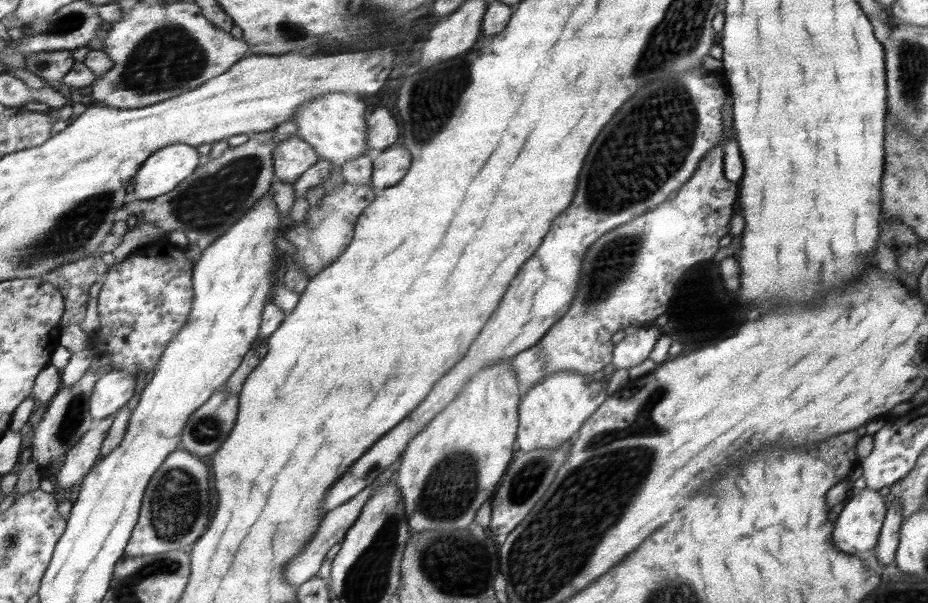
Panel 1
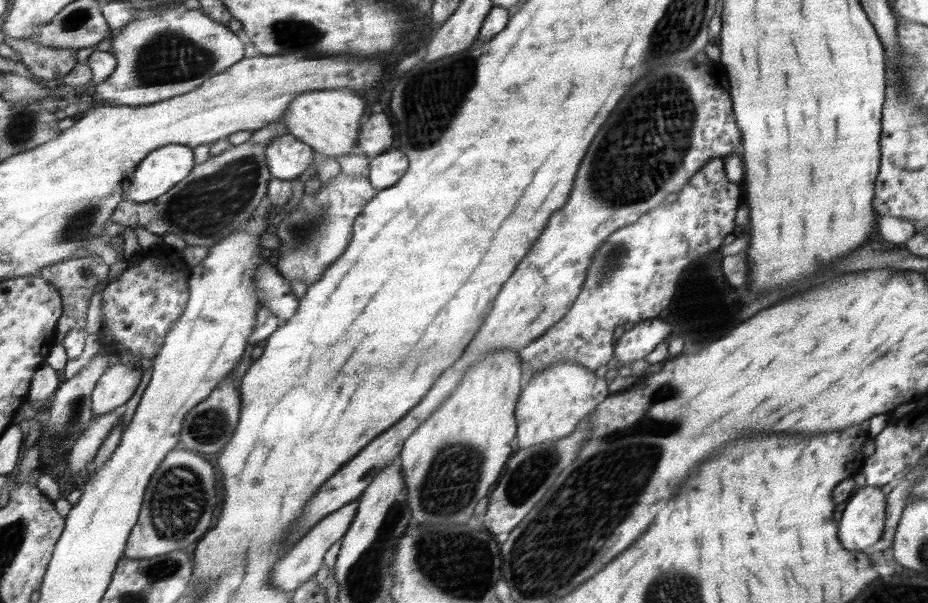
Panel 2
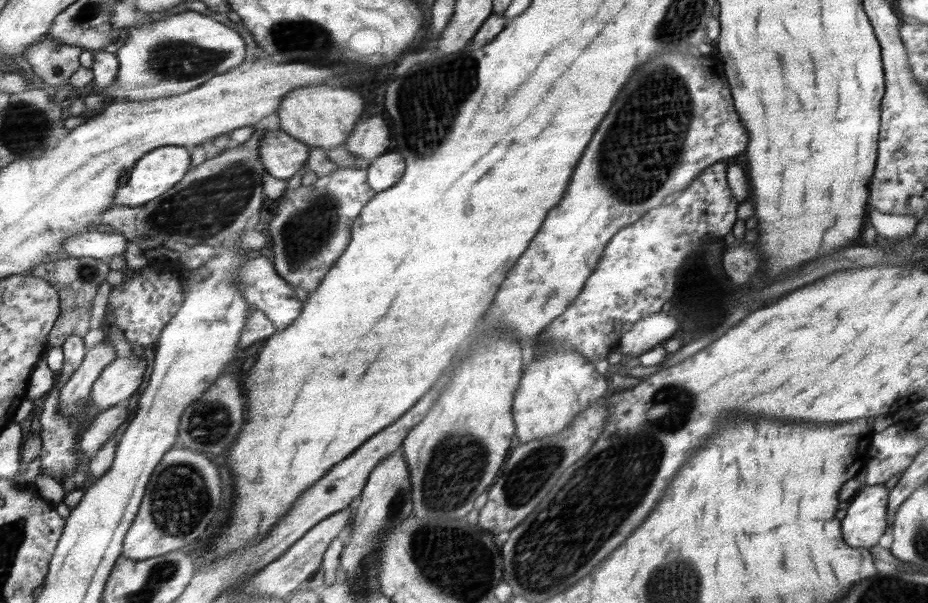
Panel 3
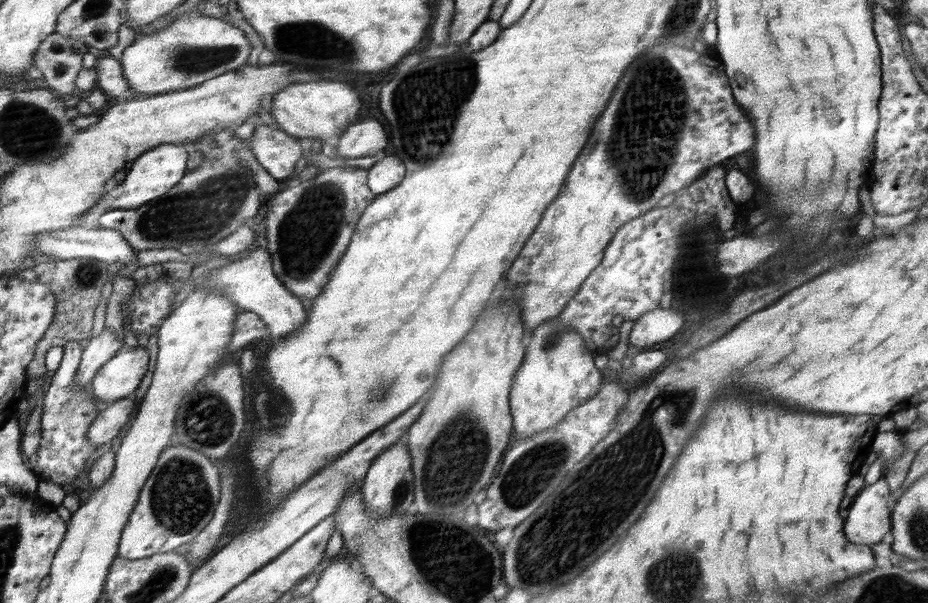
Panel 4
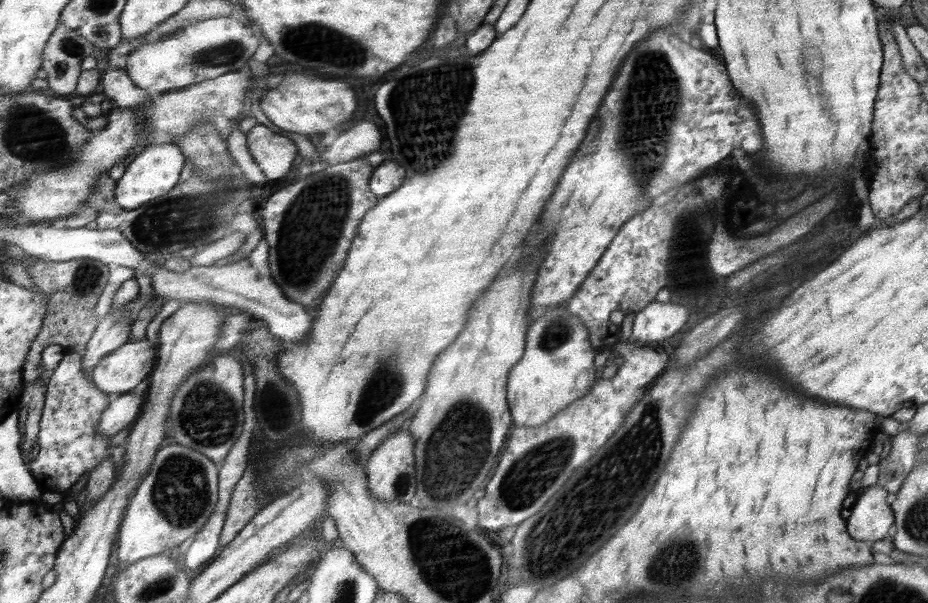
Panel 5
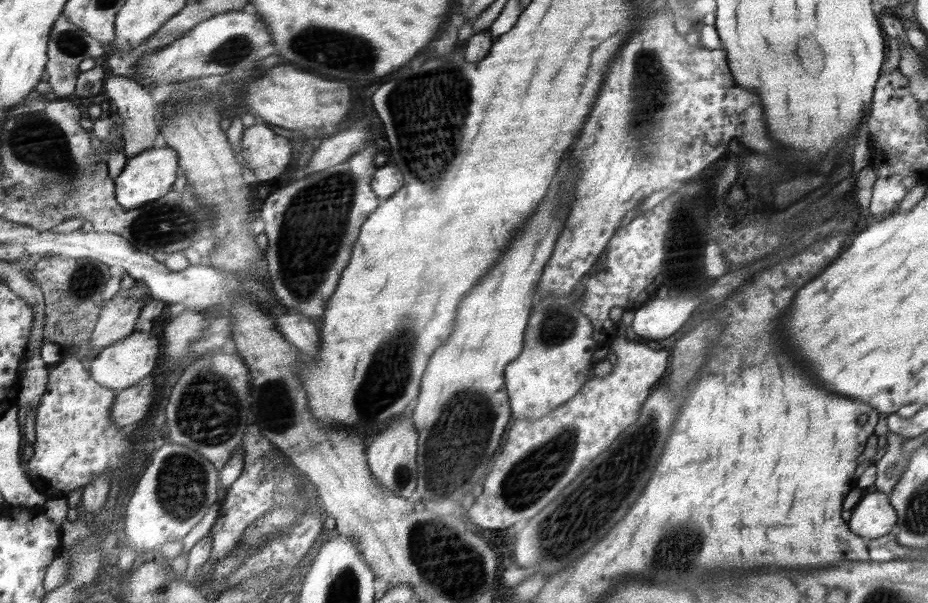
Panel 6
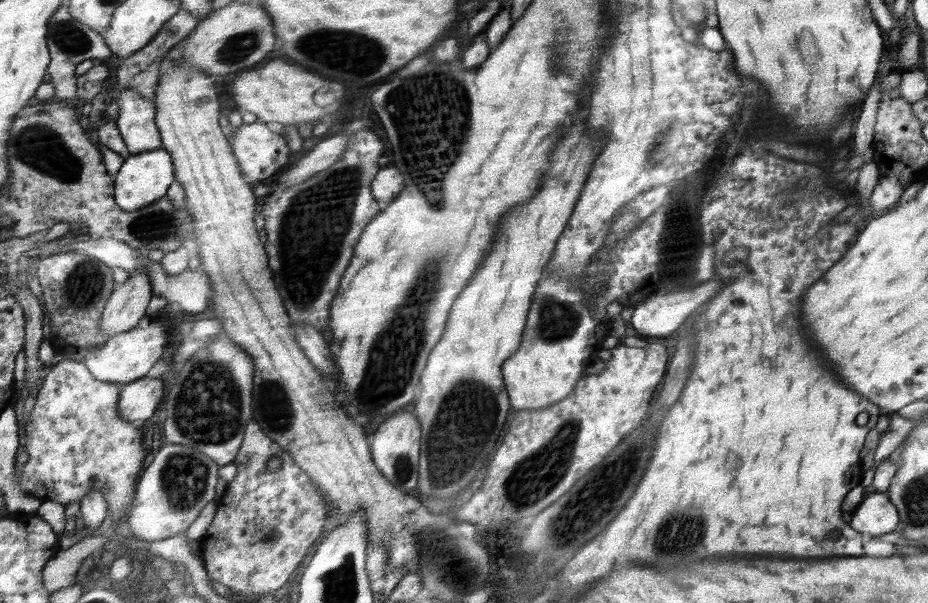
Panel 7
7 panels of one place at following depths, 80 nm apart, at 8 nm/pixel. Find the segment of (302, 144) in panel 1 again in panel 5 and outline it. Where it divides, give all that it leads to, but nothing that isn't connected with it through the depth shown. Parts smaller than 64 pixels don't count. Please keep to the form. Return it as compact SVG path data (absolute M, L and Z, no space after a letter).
M262 124L255 125L245 135L247 136L246 144L250 151L249 156L259 164L261 171L269 181L282 178L284 174L290 172L292 162L294 162L294 141L280 133L272 132L268 126Z

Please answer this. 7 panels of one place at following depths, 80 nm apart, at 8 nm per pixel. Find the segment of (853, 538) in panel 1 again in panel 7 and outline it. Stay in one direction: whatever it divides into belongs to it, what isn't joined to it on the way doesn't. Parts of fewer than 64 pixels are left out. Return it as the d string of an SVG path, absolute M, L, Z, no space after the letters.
M869 491L854 512L852 527L856 526L856 530L860 530L862 534L886 534L900 524L897 507L885 493Z

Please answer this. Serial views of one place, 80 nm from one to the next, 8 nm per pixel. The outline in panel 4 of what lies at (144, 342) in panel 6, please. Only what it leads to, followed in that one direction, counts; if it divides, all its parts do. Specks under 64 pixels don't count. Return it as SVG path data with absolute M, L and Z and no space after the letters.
M140 344L120 350L96 373L89 389L107 405L131 396L148 372L148 351Z

